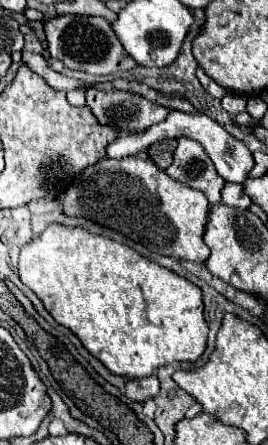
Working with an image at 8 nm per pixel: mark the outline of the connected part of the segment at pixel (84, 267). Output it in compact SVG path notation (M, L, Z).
M51 223L37 239L21 247L19 277L43 301L53 319L71 329L93 357L97 357L111 373L131 377L125 385L125 395L131 401L143 403L159 393L159 379L153 375L157 367L173 361L197 361L207 347L209 325L203 317L203 293L195 283L147 261L129 247L103 235L93 235L83 227Z

